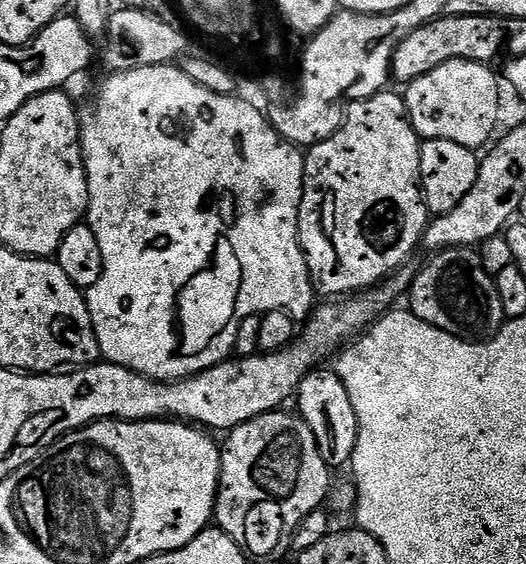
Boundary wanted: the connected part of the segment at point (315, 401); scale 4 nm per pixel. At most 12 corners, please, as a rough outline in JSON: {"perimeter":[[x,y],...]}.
{"perimeter":[[331,368],[302,379],[295,408],[330,467],[358,439],[354,403]]}

